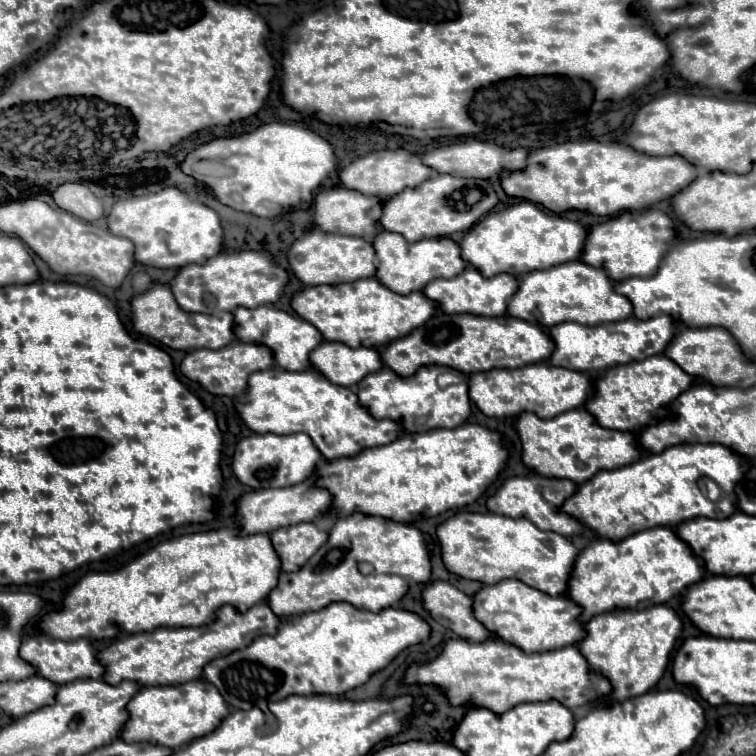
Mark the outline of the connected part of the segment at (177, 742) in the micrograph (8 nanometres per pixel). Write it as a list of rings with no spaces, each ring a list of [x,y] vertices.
[[[193,679],[177,687],[165,685],[139,689],[127,703],[127,713],[129,719],[121,731],[121,739],[125,743],[151,743],[179,749],[197,737],[213,733],[227,715],[227,705],[211,683],[205,679]]]

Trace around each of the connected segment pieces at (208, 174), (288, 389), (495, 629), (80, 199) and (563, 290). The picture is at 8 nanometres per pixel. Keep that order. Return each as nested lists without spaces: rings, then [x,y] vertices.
[[[267,123],[251,133],[217,137],[199,145],[179,163],[179,169],[209,187],[213,197],[231,209],[259,217],[277,217],[301,203],[303,207],[311,205],[313,189],[335,169],[335,155],[331,145],[309,129],[289,123]]]
[[[269,367],[249,375],[247,391],[233,401],[235,411],[245,425],[255,433],[307,433],[325,459],[339,459],[357,455],[363,447],[377,447],[395,441],[401,429],[395,421],[373,419],[365,407],[359,405],[357,395],[347,387],[337,387],[321,373],[307,369],[299,373]]]
[[[503,579],[495,585],[485,585],[471,599],[475,619],[487,627],[495,639],[515,645],[525,653],[539,653],[573,645],[585,635],[583,625],[577,621],[577,615],[581,613],[579,605],[575,605],[565,595],[545,595],[517,579]]]
[[[63,183],[53,191],[57,207],[71,211],[83,221],[97,221],[103,217],[101,201],[83,183]]]
[[[571,261],[547,271],[531,271],[519,279],[519,287],[507,303],[507,315],[535,323],[537,319],[531,315],[533,309],[541,313],[541,325],[553,327],[565,321],[575,321],[581,325],[603,325],[627,319],[631,317],[633,305],[627,297],[613,291],[613,285],[603,269],[595,269],[583,261]]]

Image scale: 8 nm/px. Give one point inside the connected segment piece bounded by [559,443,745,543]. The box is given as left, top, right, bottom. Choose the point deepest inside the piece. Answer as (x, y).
(661, 490)

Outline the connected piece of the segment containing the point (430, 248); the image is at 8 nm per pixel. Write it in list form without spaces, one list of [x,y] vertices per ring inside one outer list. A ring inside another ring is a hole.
[[[379,231],[373,237],[373,249],[377,257],[375,277],[391,291],[407,295],[421,291],[431,279],[455,277],[465,269],[465,261],[459,255],[459,245],[451,239],[421,239],[417,243],[407,243],[401,235],[391,231]]]

